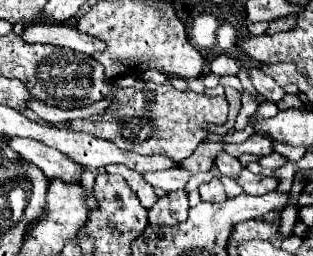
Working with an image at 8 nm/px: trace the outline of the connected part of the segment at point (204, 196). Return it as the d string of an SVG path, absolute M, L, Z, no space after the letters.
M213 178L211 182L205 182L199 186L199 194L203 202L221 202L225 200L225 192L223 192L223 184L219 178Z

